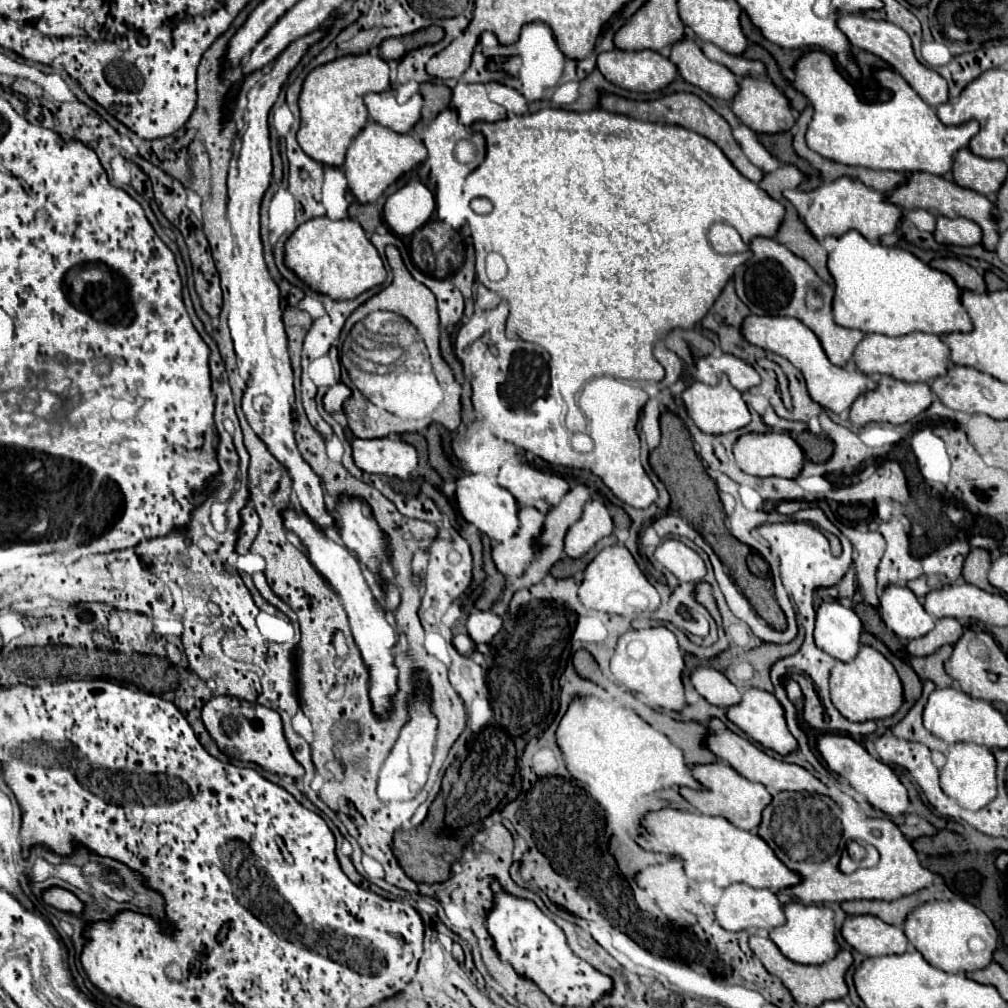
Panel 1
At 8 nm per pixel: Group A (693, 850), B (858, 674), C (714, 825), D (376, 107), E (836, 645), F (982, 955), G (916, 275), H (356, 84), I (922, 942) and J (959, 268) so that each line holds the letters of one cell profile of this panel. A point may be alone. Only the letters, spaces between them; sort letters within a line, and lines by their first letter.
A C
B
D
E
F I
G
H
J

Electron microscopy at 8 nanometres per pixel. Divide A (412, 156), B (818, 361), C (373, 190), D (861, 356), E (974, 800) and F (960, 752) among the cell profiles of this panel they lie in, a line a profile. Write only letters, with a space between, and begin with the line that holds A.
A C
B
D
E F

